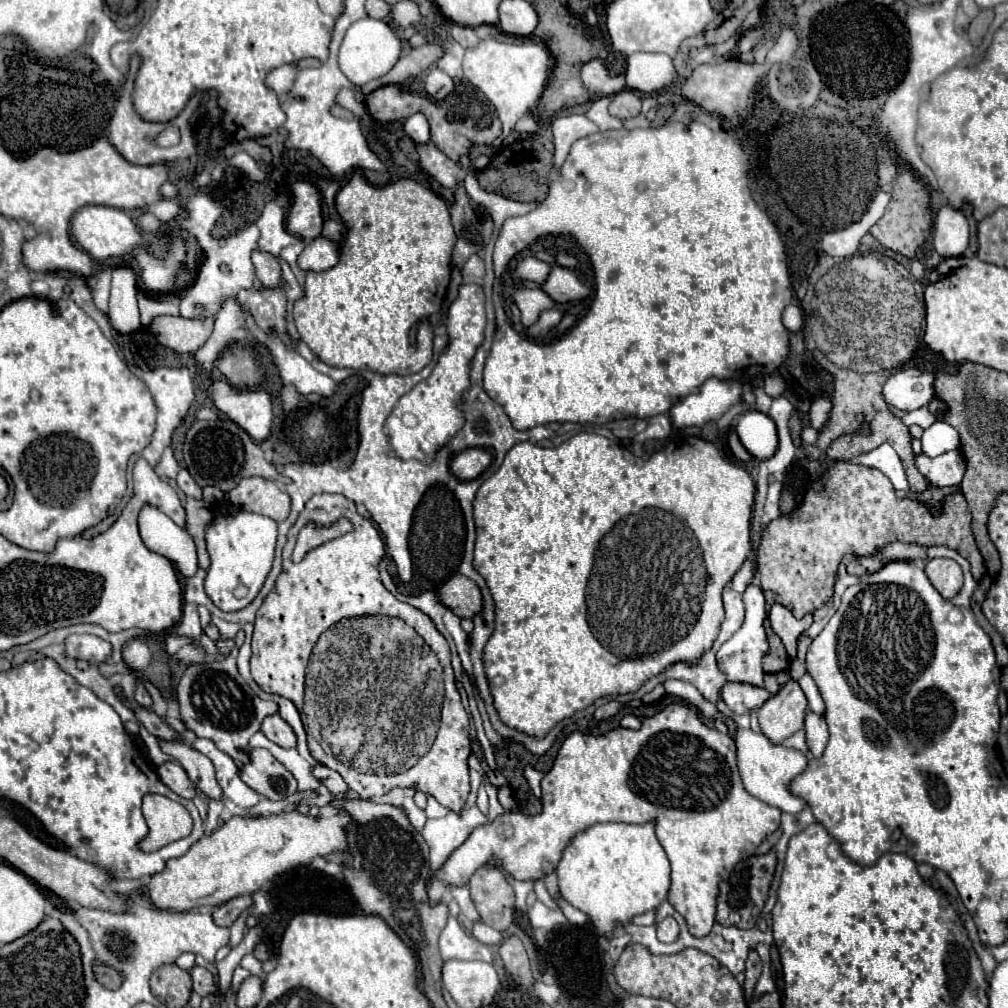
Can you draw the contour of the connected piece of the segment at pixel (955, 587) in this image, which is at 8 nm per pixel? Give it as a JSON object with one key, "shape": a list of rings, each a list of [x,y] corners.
{"shape":[[[944,557],[930,559],[926,563],[926,575],[928,575],[930,583],[934,585],[934,589],[944,599],[954,597],[960,591],[962,581],[964,581],[960,565],[954,559],[944,559]]]}

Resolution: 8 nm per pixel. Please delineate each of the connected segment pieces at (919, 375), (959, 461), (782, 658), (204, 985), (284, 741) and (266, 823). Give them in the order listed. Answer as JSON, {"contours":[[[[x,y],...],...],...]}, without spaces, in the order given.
{"contours":[[[[898,369],[884,383],[884,399],[900,411],[912,411],[928,405],[934,397],[934,375],[920,369]]],[[[954,449],[938,457],[928,457],[922,453],[916,457],[916,467],[930,483],[944,487],[944,485],[960,485],[966,471],[966,461],[962,451]]],[[[766,625],[766,635],[768,635],[770,649],[768,649],[768,653],[764,655],[764,659],[762,659],[764,671],[766,671],[766,673],[786,671],[788,665],[790,665],[790,661],[788,661],[788,655],[786,655],[786,649],[784,649],[782,639],[776,639],[776,633],[772,631],[770,625]]],[[[194,965],[194,967],[190,969],[190,975],[192,975],[194,991],[196,991],[200,997],[206,997],[206,995],[210,995],[210,993],[216,991],[214,977],[212,977],[212,973],[210,973],[206,967],[198,967],[198,965]]],[[[270,715],[264,719],[262,729],[260,729],[272,743],[288,749],[288,747],[296,747],[296,733],[292,731],[292,727],[280,717],[280,715]]],[[[298,811],[274,817],[234,817],[208,837],[196,841],[182,857],[166,863],[164,871],[152,875],[146,885],[136,887],[134,895],[148,895],[156,909],[192,911],[202,905],[222,905],[234,897],[250,895],[274,875],[296,865],[306,865],[312,857],[346,849],[344,825],[350,821],[346,813],[328,819],[312,819]]]]}

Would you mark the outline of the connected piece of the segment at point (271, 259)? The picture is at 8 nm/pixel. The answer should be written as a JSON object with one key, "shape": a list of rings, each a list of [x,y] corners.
{"shape":[[[254,249],[252,251],[252,261],[256,269],[256,277],[264,287],[280,287],[282,285],[282,275],[280,275],[280,263],[274,255]]]}

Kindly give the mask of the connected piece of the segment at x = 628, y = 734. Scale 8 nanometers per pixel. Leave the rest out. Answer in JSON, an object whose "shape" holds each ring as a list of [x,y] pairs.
{"shape":[[[670,703],[654,717],[646,717],[638,731],[612,729],[604,735],[588,735],[574,731],[562,743],[552,769],[542,779],[544,811],[534,817],[512,817],[510,811],[496,817],[488,825],[476,827],[464,845],[460,845],[446,865],[434,873],[428,883],[430,903],[438,903],[448,885],[466,883],[474,871],[488,863],[508,869],[516,879],[540,879],[556,869],[566,843],[582,829],[594,823],[622,821],[622,823],[656,823],[656,837],[668,853],[672,865],[672,885],[668,893],[670,905],[686,919],[694,937],[704,937],[712,931],[716,917],[718,885],[726,881],[734,867],[750,857],[762,839],[774,833],[780,825],[782,811],[752,797],[744,787],[736,767],[736,747],[728,733],[708,729],[698,713],[684,703]]]}

